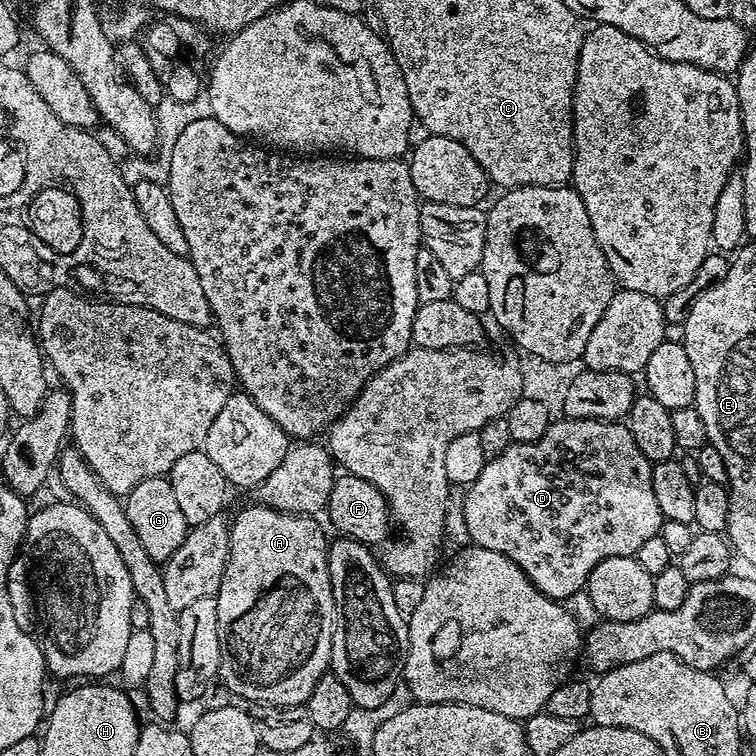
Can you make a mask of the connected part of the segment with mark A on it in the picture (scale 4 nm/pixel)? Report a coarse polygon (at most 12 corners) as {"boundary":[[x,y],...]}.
{"boundary":[[231,517],[219,679],[307,705],[332,663],[319,519]]}

